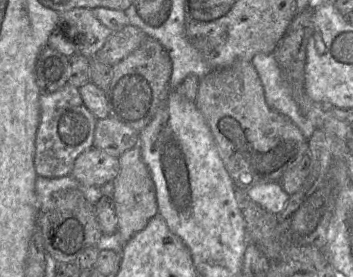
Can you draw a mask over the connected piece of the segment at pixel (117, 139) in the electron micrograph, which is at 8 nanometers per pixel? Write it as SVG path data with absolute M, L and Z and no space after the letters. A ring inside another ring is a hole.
M113 117L96 122L93 146L119 158L139 143L139 132Z

